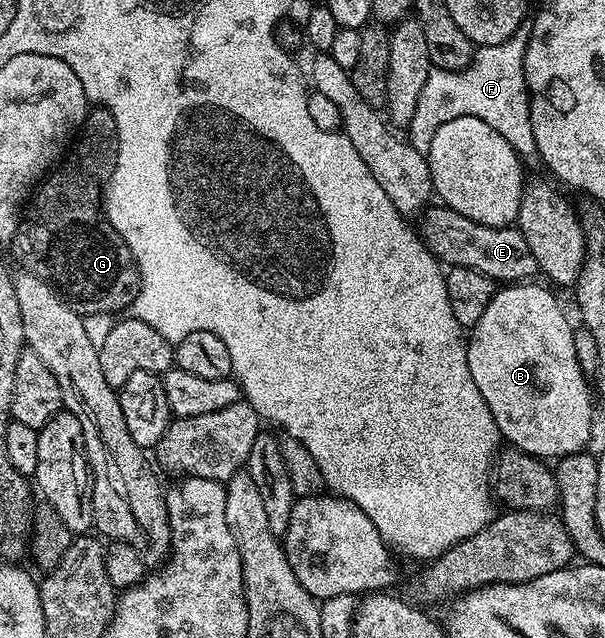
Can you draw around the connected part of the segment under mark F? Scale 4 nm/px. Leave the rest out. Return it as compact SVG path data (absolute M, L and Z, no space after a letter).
M522 26L514 35L506 38L506 42L477 47L467 68L457 72L433 68L426 78L426 83L422 85L422 95L419 96L418 106L414 109L414 118L406 129L406 139L414 146L414 150L426 154L438 126L451 122L454 118L469 116L482 118L486 126L494 126L494 130L498 130L498 134L502 134L502 138L506 138L506 142L514 146L521 161L528 164L539 161L524 73L526 46L531 33L531 27Z

